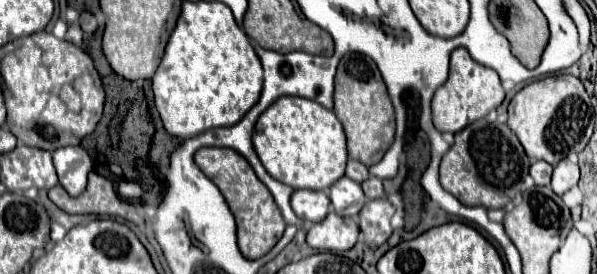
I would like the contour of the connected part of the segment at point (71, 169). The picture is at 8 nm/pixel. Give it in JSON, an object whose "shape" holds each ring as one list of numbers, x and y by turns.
{"shape":[[63,147,53,153,53,165,59,177,59,183,71,193,79,195,87,185,87,173,93,163,83,147]]}

